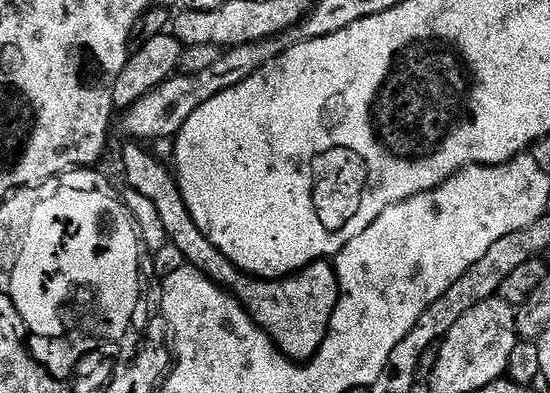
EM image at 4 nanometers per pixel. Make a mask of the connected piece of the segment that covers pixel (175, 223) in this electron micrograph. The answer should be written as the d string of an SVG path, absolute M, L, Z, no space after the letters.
M134 141L127 142L127 144L127 147L122 151L122 175L126 178L127 183L125 186L129 190L138 191L141 196L146 197L148 201L152 201L153 205L156 205L169 246L171 248L174 246L186 258L183 260L189 266L196 268L197 271L203 271L213 283L217 283L219 287L230 292L245 307L247 313L254 318L255 325L289 359L305 361L314 356L328 333L332 313L338 304L338 278L334 272L333 262L319 261L312 263L309 267L305 267L305 269L293 275L287 275L284 279L256 279L252 275L245 275L239 267L232 265L232 261L228 261L228 257L224 257L224 253L220 253L220 249L216 249L216 245L212 245L212 241L208 241L208 237L204 237L204 233L200 233L196 221L192 221L192 217L188 213L188 205L184 205L184 197L180 193L178 180L172 174L171 168L165 162L155 158L147 148L146 152L142 148L145 146Z

